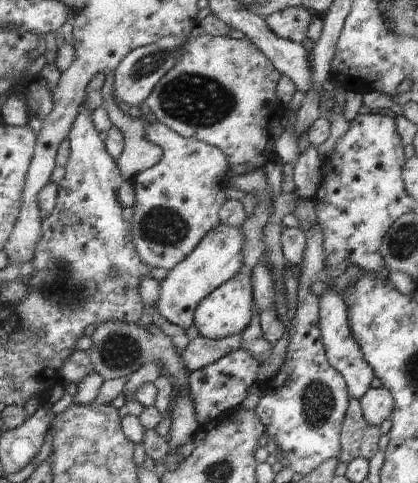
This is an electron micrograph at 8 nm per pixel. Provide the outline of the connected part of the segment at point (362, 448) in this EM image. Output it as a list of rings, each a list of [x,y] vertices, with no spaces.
[[[351,399],[348,414],[342,426],[339,460],[347,465],[359,457],[373,460],[378,451],[378,428],[367,422],[362,411],[361,401]]]

